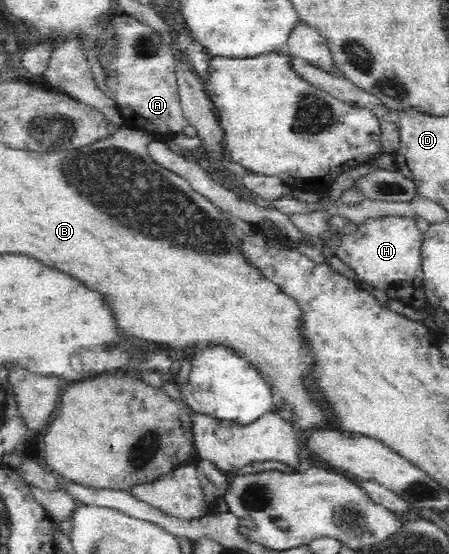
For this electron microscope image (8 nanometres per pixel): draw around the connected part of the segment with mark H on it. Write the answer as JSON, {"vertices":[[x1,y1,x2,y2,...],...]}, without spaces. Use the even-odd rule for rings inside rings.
{"vertices":[[384,216,369,219,360,225,356,234,345,234,335,255,355,274,355,278,370,288,383,290,386,296,424,310,429,308,423,291,424,272,421,249,424,234,414,218,404,216]]}

